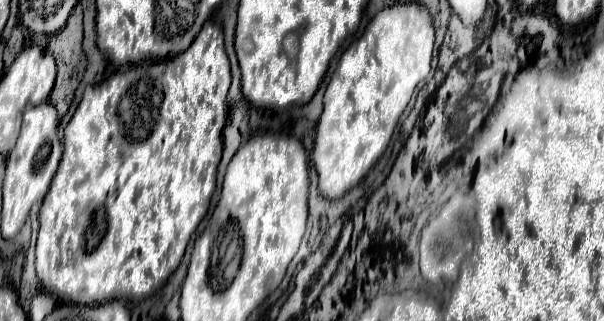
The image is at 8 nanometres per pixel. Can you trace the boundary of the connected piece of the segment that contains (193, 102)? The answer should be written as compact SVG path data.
M214 19L204 23L202 31L196 35L192 45L184 53L168 57L166 61L164 59L142 61L134 67L122 67L116 73L112 73L108 79L104 79L100 85L86 87L84 97L80 105L76 107L64 131L64 157L40 205L40 233L38 233L38 243L36 243L36 275L38 275L40 285L46 291L54 293L62 301L88 305L88 303L104 303L110 299L142 299L142 297L156 293L168 281L168 277L180 265L184 249L192 233L196 231L198 223L204 219L208 205L210 205L210 197L216 187L216 167L222 157L222 129L228 117L228 107L226 107L228 87L230 87L230 63L224 51L224 33L222 33L222 25Z

